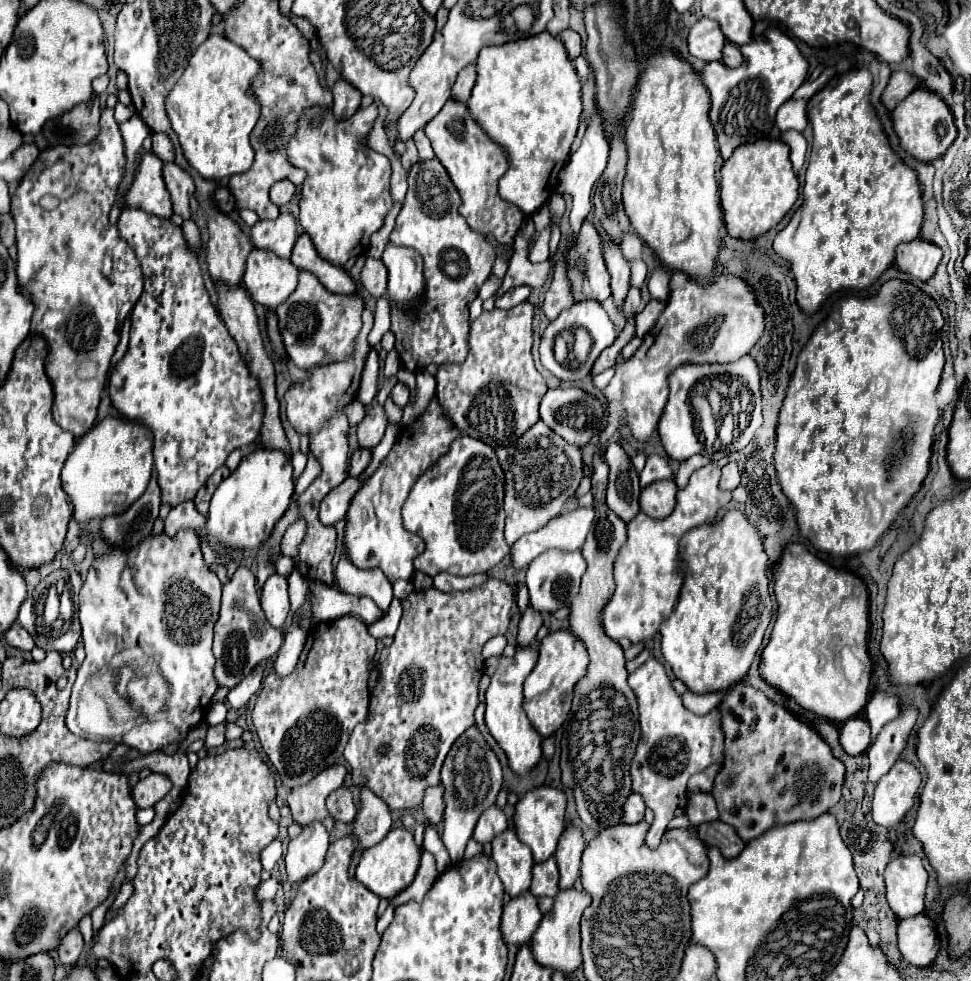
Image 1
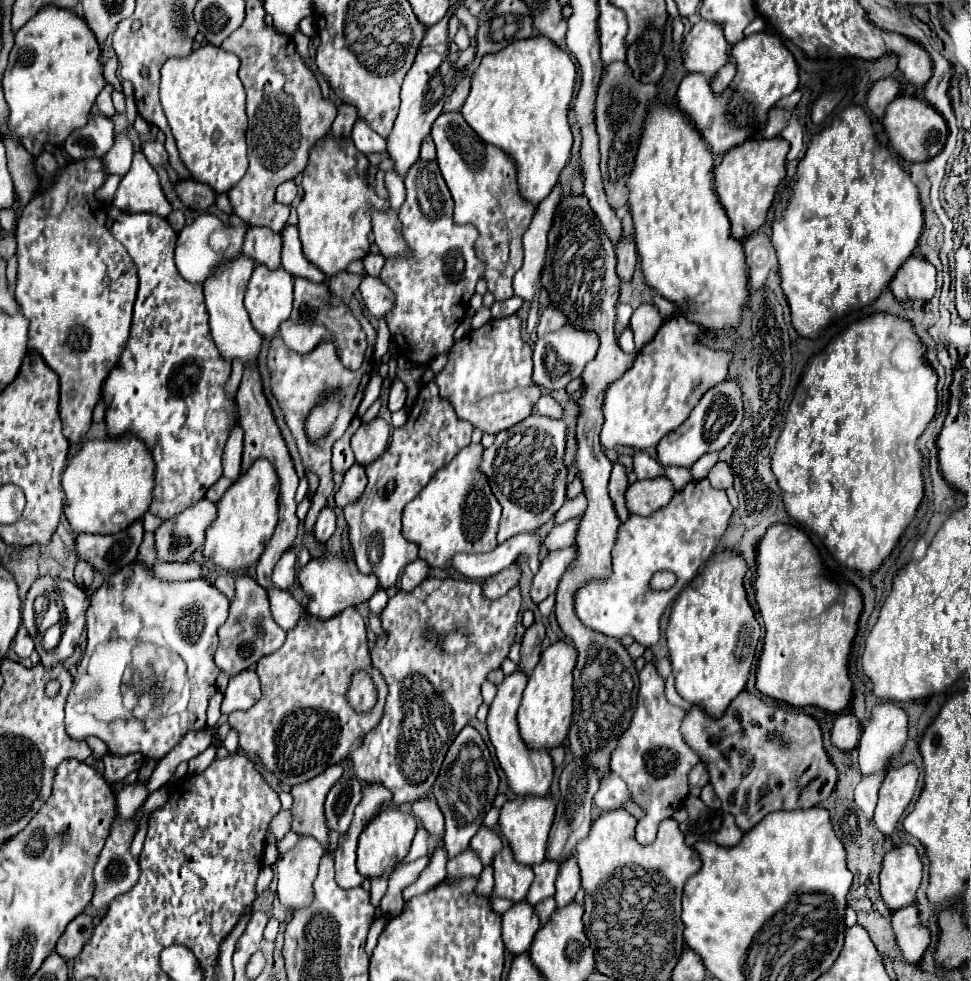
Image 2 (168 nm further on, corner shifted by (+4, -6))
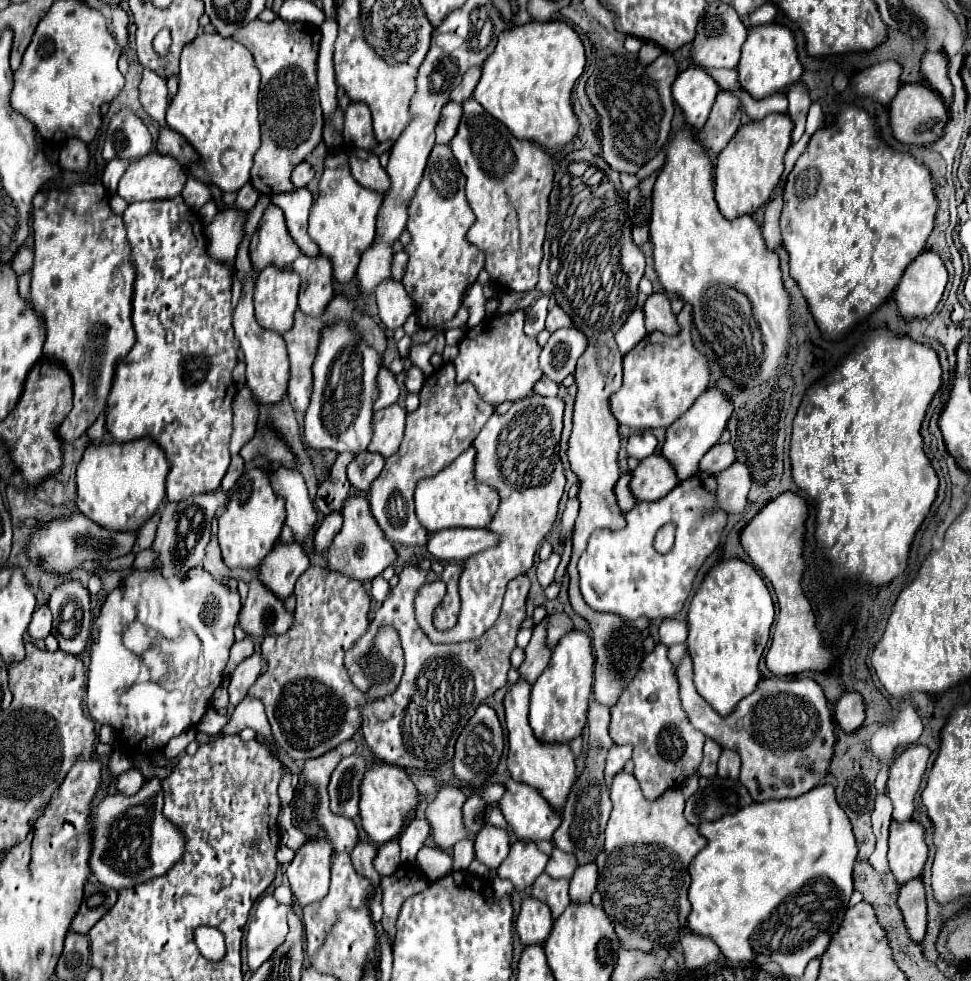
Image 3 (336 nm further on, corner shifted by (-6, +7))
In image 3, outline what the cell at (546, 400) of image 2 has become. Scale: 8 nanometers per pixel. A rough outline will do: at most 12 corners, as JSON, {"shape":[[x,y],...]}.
{"shape":[[549,377],[535,383],[535,393],[557,395],[557,383]]}

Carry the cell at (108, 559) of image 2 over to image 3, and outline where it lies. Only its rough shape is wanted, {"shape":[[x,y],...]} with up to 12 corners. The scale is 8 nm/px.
{"shape":[[77,513],[41,527],[31,559],[53,573],[125,557],[135,531],[109,531]]}

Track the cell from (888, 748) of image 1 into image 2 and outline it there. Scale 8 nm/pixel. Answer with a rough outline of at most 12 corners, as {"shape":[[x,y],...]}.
{"shape":[[885,772],[863,778],[855,802],[867,820],[873,818]]}

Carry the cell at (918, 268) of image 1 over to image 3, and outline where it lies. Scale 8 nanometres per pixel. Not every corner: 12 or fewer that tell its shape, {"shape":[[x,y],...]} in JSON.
{"shape":[[935,251],[905,269],[895,301],[903,317],[931,315],[947,285]]}

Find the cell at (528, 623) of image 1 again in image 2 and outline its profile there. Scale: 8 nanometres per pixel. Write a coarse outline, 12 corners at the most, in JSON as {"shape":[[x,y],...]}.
{"shape":[[535,622],[521,642],[519,670],[527,676],[541,658],[545,626]]}

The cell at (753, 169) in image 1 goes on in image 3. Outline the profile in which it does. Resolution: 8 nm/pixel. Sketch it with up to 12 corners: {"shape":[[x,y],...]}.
{"shape":[[793,121],[741,125],[715,165],[727,219],[753,215],[783,175]]}

